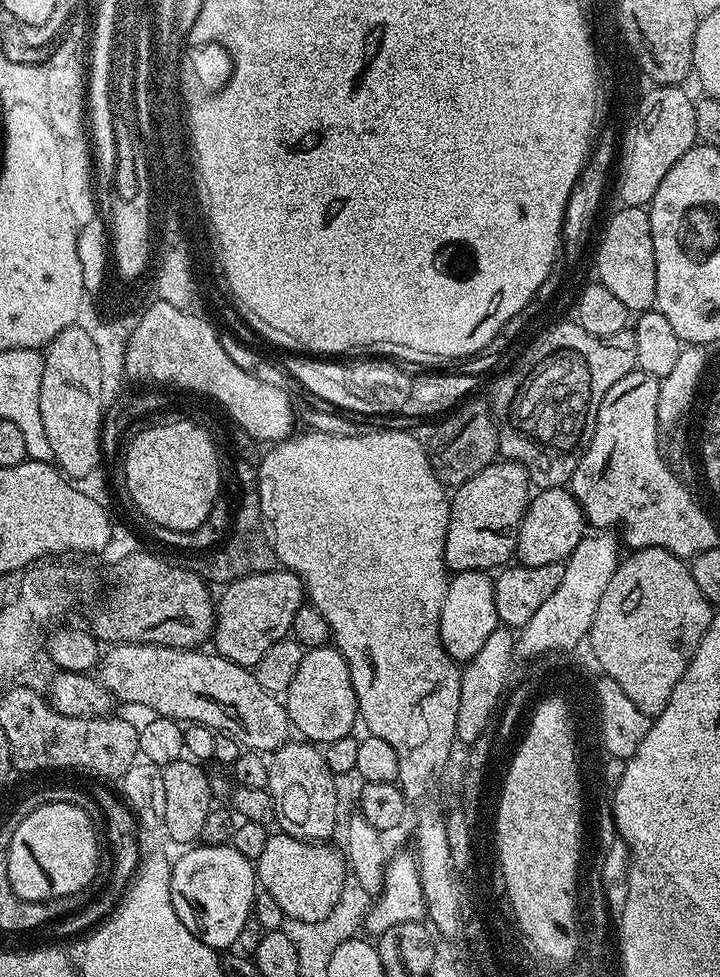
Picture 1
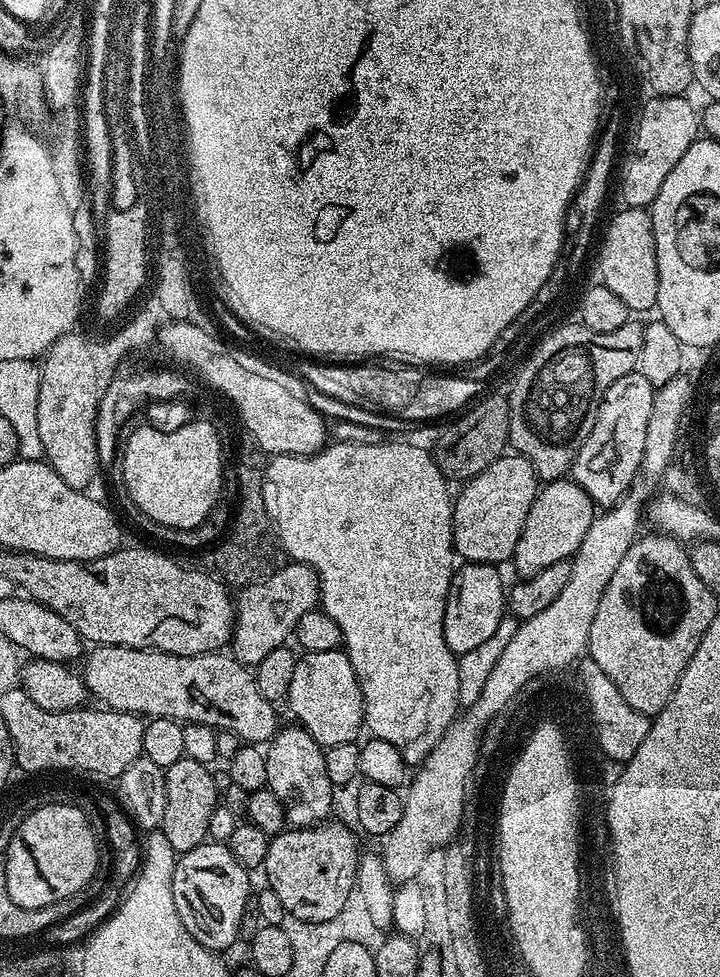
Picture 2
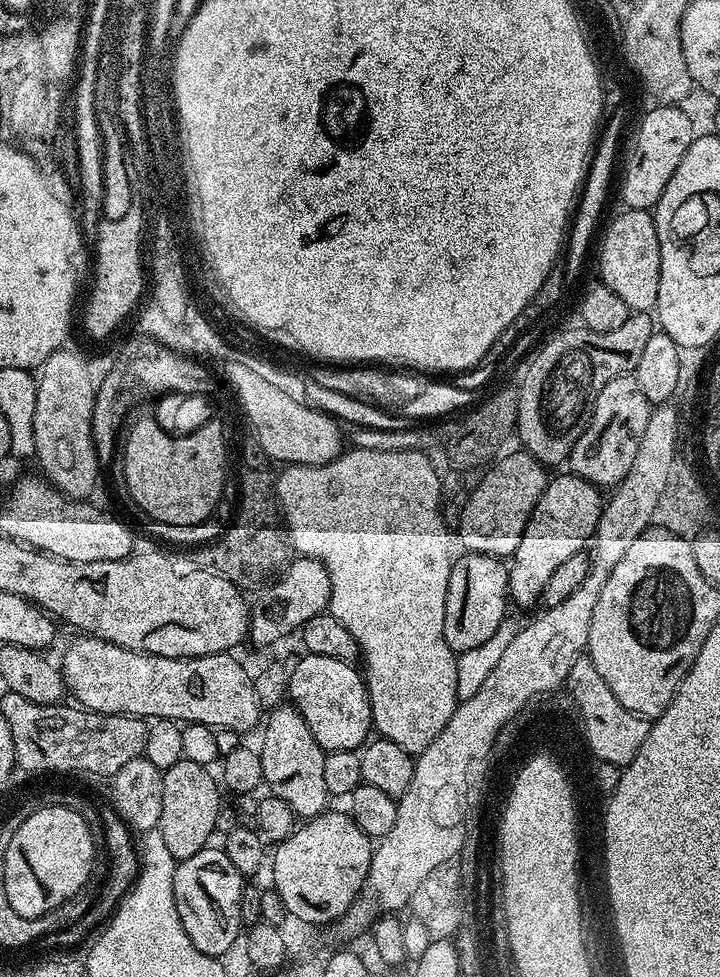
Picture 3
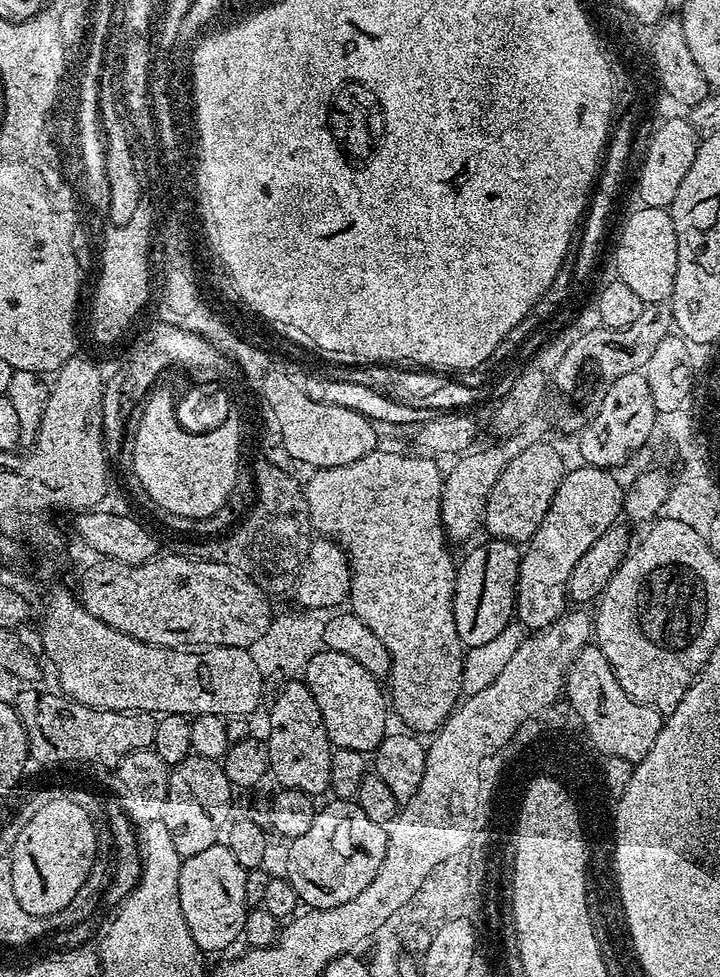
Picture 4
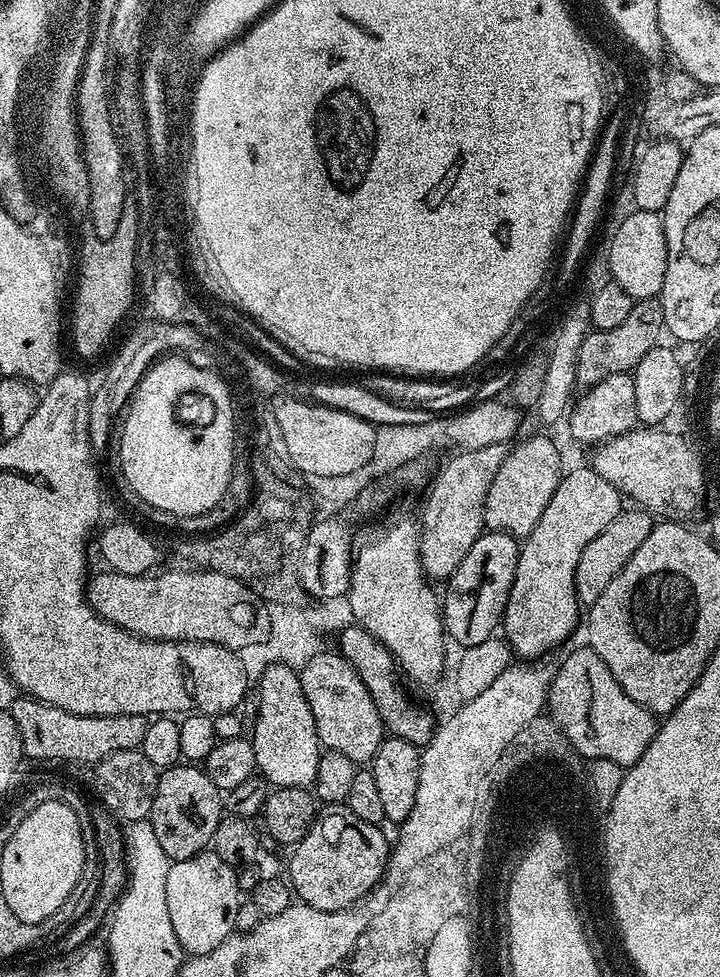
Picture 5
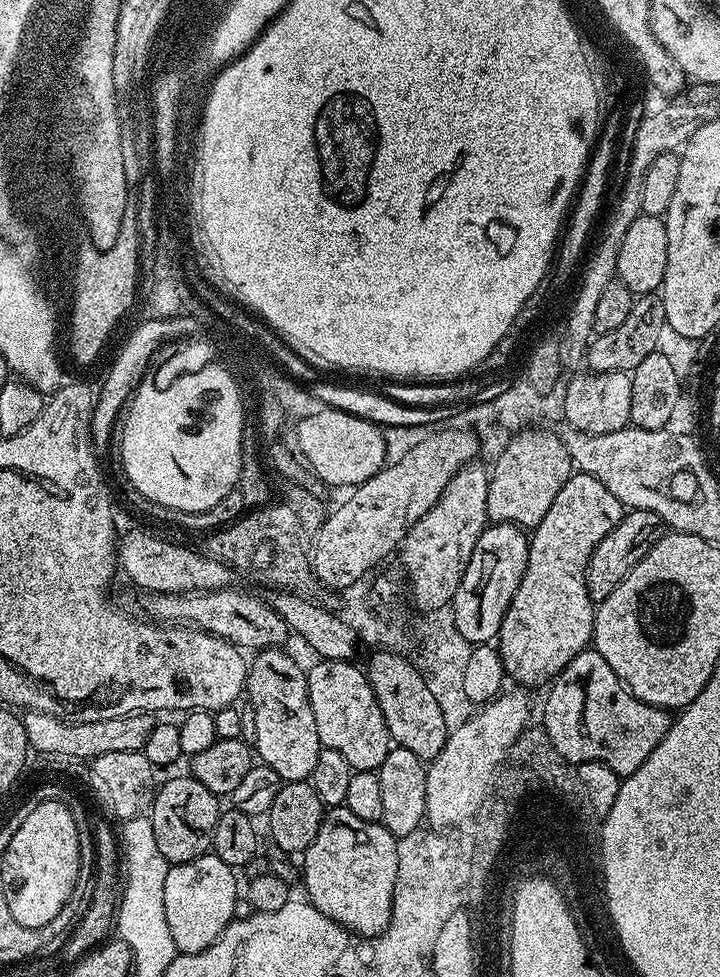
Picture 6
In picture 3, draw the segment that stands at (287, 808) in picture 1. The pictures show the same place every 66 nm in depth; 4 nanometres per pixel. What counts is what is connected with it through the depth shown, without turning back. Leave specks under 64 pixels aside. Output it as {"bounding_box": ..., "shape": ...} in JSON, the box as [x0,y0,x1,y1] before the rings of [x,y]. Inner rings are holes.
{"bounding_box":[258,706,330,818],"shape":[[[294,706],[284,707],[271,709],[262,724],[264,745],[259,745],[258,751],[264,784],[272,787],[269,788],[271,795],[285,800],[297,817],[311,818],[320,815],[330,803],[326,778],[322,778],[326,753],[314,734],[310,734],[310,726],[306,726],[300,711]]]}

